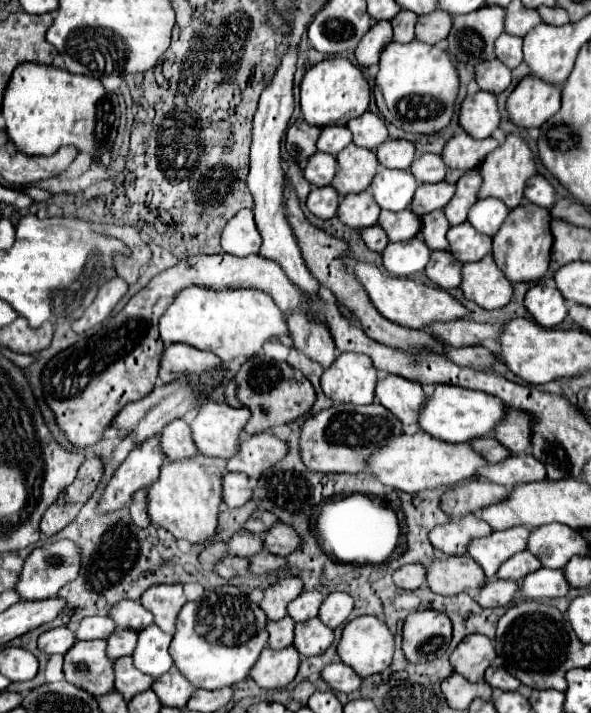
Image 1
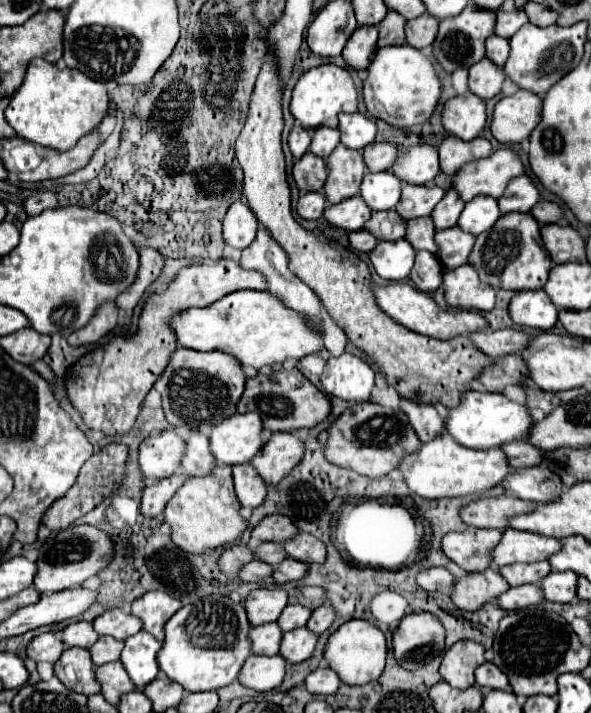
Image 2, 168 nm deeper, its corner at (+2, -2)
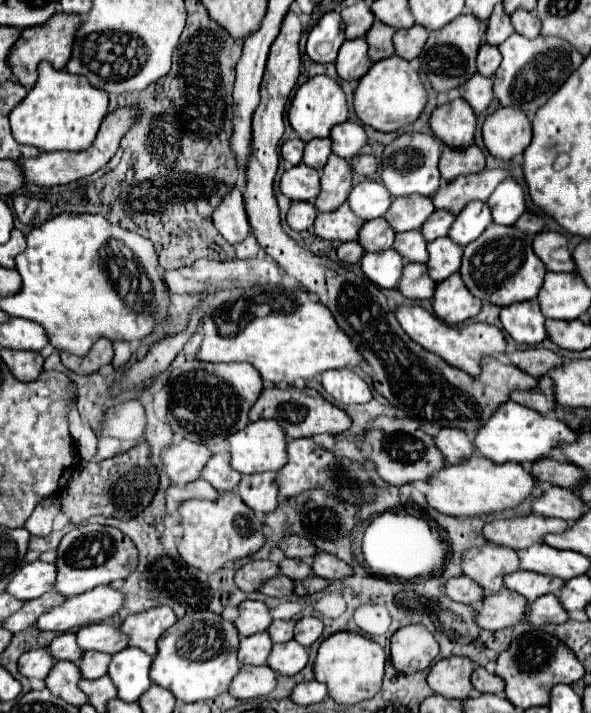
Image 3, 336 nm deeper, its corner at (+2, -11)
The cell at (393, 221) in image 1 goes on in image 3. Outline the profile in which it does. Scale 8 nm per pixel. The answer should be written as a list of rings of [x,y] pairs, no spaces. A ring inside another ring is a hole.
[[[374,218],[362,224],[360,232],[358,232],[358,244],[366,250],[366,252],[380,252],[380,250],[388,250],[394,242],[394,230],[390,228],[390,224],[384,218]]]

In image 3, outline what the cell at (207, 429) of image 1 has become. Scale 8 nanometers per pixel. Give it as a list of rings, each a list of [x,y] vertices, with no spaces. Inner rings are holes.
[[[276,420],[250,422],[244,430],[230,436],[232,468],[240,474],[256,474],[284,468],[288,462],[286,434]]]

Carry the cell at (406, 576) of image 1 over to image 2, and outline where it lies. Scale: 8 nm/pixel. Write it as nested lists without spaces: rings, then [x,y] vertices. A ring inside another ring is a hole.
[[[432,567],[432,569],[422,569],[416,575],[416,583],[424,591],[438,591],[438,593],[450,593],[454,585],[454,577],[442,569],[442,567]]]

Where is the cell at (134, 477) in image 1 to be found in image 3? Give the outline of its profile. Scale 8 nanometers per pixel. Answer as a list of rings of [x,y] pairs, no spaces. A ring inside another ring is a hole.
[[[190,440],[174,444],[162,452],[166,472],[172,478],[172,482],[178,486],[198,480],[200,472],[204,470],[204,464],[208,464],[210,456],[212,456],[212,452],[208,446],[196,444]]]

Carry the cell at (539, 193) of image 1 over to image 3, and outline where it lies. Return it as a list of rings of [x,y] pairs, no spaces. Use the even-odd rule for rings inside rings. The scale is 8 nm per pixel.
[[[514,178],[502,180],[486,204],[490,206],[494,224],[514,224],[526,210],[524,190]]]

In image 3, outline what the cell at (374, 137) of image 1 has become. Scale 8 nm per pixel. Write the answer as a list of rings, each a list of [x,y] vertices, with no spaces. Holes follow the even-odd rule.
[[[342,122],[332,128],[330,140],[332,140],[332,152],[336,156],[352,160],[366,144],[366,132],[356,122]]]

